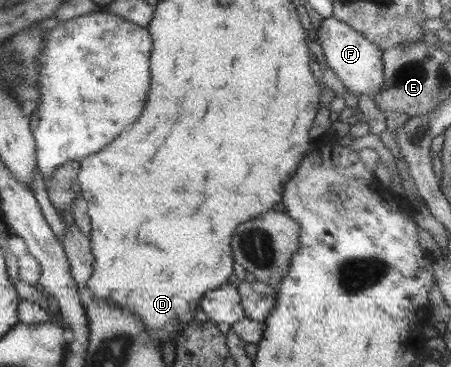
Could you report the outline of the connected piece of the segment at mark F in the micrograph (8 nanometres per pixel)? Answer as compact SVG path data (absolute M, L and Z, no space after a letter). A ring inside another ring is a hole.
M334 16L321 21L317 36L319 37L317 48L325 57L330 69L343 81L342 87L346 87L352 94L364 93L373 99L381 90L384 81L383 51Z

